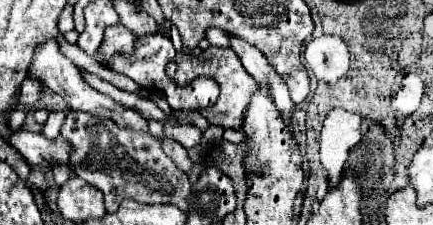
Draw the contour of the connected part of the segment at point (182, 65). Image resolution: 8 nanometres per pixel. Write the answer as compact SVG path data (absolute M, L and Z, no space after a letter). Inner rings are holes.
M208 46L206 50L202 50L198 56L186 56L182 52L178 52L176 56L178 62L178 70L176 70L176 84L190 84L190 80L198 78L198 76L206 76L216 80L218 88L220 88L220 96L214 104L214 108L198 108L198 112L210 122L210 124L218 124L222 128L234 128L240 130L242 126L242 118L244 118L244 110L250 102L252 92L258 90L256 80L244 70L244 66L240 64L238 56L234 56L232 48L220 48L220 46Z

